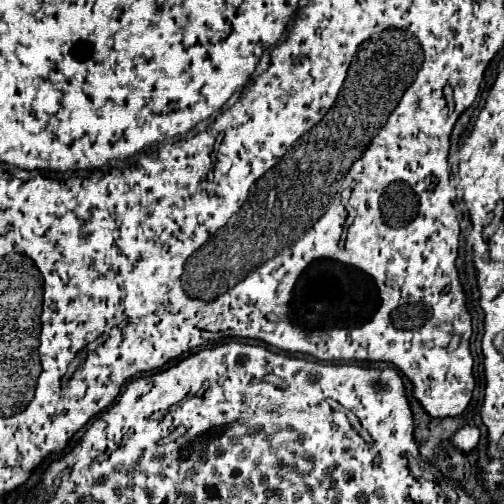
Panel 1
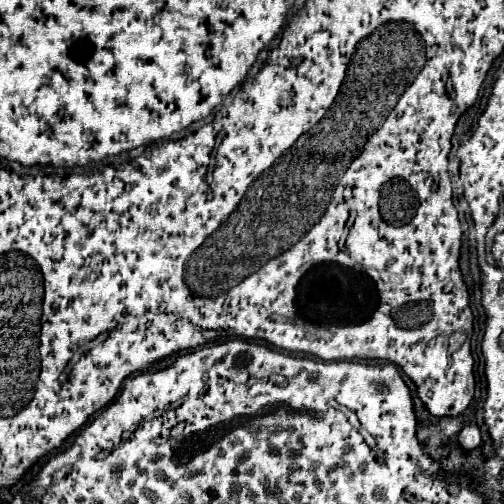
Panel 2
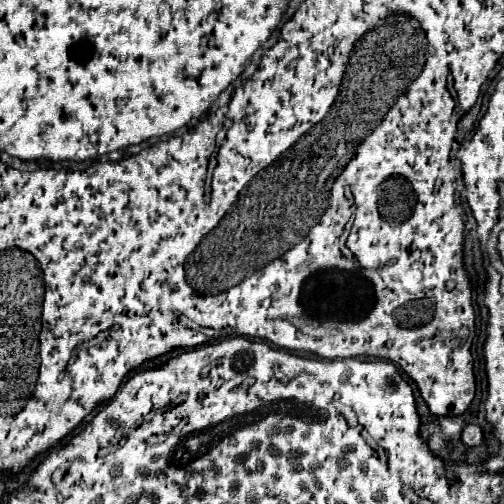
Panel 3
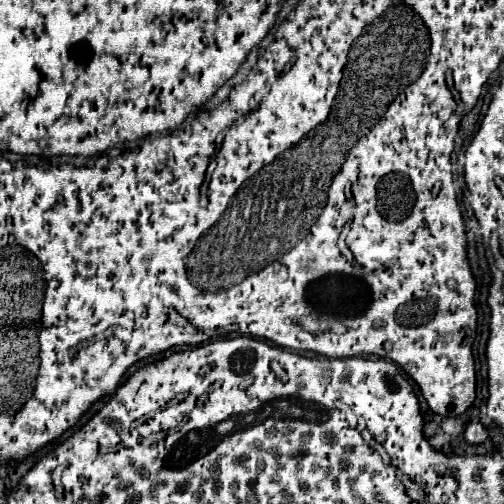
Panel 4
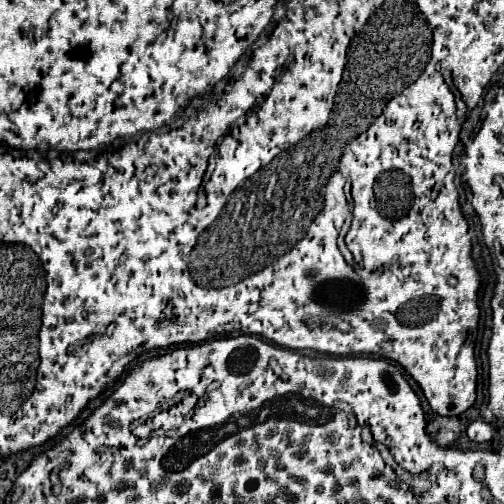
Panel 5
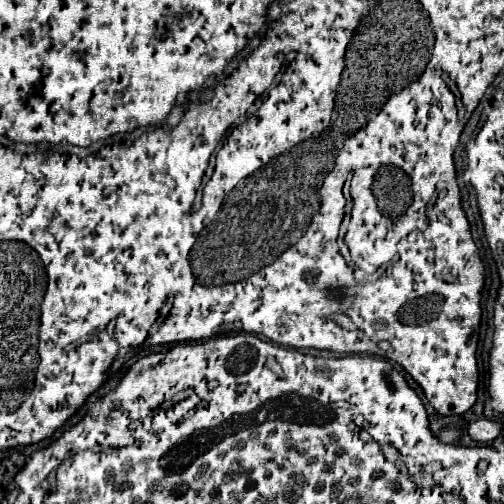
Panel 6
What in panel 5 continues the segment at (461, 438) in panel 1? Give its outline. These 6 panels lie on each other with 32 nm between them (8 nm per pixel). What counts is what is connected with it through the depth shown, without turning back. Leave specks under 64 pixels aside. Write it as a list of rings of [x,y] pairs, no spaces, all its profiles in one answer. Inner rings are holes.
[[[480,418],[480,420],[476,420],[476,422],[472,422],[472,424],[468,426],[466,434],[468,434],[468,438],[474,440],[474,442],[490,442],[490,440],[496,436],[496,428]]]

